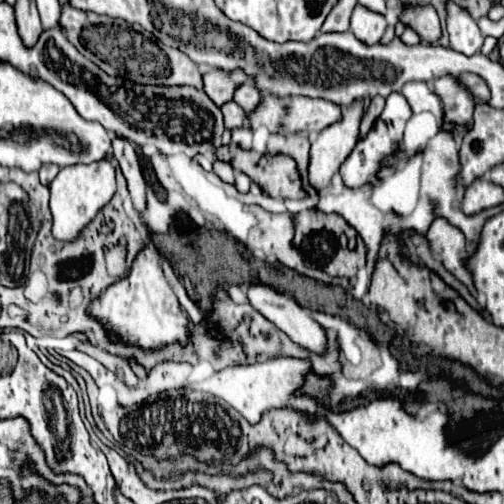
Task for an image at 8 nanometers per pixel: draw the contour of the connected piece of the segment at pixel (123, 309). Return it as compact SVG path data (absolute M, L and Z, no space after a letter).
M149 239L147 247L137 255L129 275L117 283L113 283L89 307L91 315L95 315L121 341L135 343L145 349L157 349L161 345L175 343L175 341L179 341L181 345L187 343L189 319L181 311L179 301L177 301L175 293L171 291L159 261L161 261L161 255L157 253L157 249L153 247L153 243Z

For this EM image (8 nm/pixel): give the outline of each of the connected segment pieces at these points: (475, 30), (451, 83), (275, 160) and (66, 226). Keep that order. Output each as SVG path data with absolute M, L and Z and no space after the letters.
M447 1L447 31L451 49L465 55L473 55L475 51L479 51L485 39L469 11L453 1Z
M451 75L439 77L435 81L435 93L441 97L445 107L445 121L455 123L455 135L461 137L465 133L465 125L473 117L473 99L465 87L461 87Z
M235 149L235 157L229 161L235 169L247 173L257 181L271 197L305 199L307 193L301 187L301 175L295 159L287 155L259 155L257 151Z
M111 155L97 163L79 163L63 167L51 189L51 213L53 213L53 237L59 241L73 241L81 233L81 229L97 215L97 211L113 197L115 193L115 167L111 165Z

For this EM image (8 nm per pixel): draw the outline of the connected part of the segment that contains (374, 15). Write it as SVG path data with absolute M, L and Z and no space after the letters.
M357 5L353 15L351 15L351 33L367 43L367 45L373 45L373 43L379 43L383 33L387 29L387 19L385 15L377 13L377 11L371 11L363 5Z

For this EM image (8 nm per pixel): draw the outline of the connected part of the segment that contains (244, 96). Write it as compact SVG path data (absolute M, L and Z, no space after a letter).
M247 81L247 83L241 83L241 85L235 89L235 93L233 93L233 101L235 101L237 105L241 105L245 111L253 111L253 109L257 107L259 99L261 99L261 93L255 91L253 85L249 87L249 81Z

